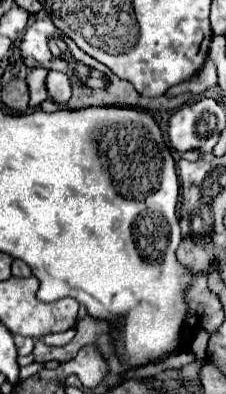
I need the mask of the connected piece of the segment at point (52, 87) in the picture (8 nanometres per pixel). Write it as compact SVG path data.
M50 71L48 77L46 77L46 91L48 91L48 97L54 103L66 105L68 99L70 99L70 93L72 93L72 87L70 87L70 81L68 81L66 73Z

